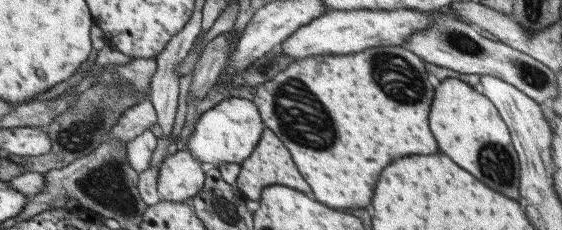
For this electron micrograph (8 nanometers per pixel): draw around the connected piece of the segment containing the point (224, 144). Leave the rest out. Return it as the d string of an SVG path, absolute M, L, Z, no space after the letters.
M230 97L201 114L187 144L194 158L202 163L211 163L217 168L221 168L223 163L235 162L241 165L259 146L265 130L262 113L254 100Z

